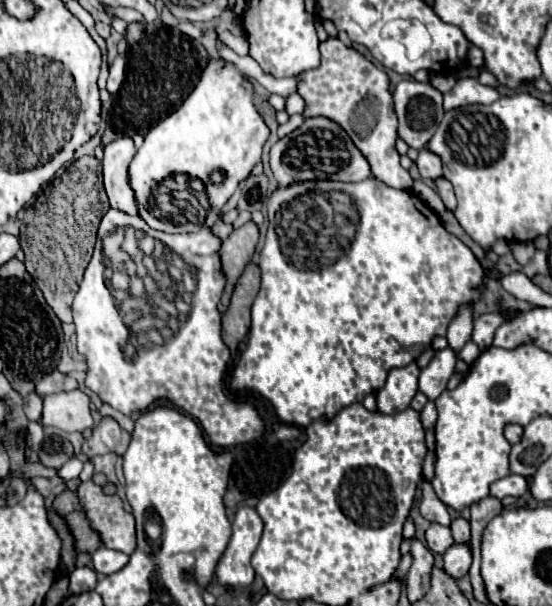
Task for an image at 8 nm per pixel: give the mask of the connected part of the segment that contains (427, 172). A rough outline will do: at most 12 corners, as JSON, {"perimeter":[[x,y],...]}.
{"perimeter":[[421,149],[415,163],[423,179],[443,177],[443,163]]}

